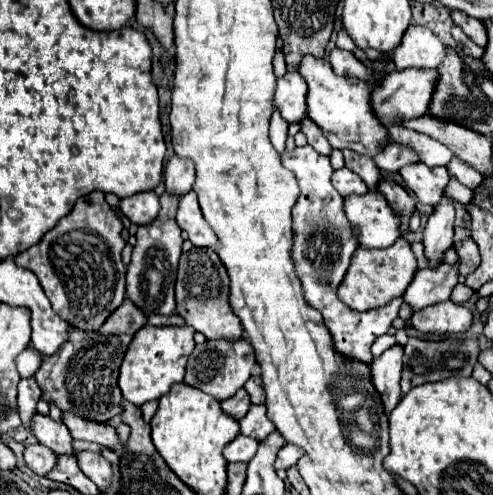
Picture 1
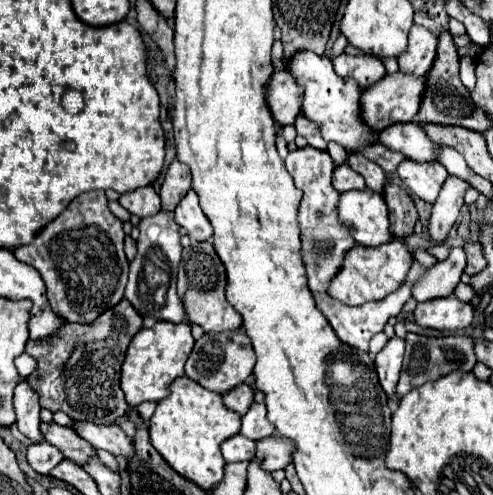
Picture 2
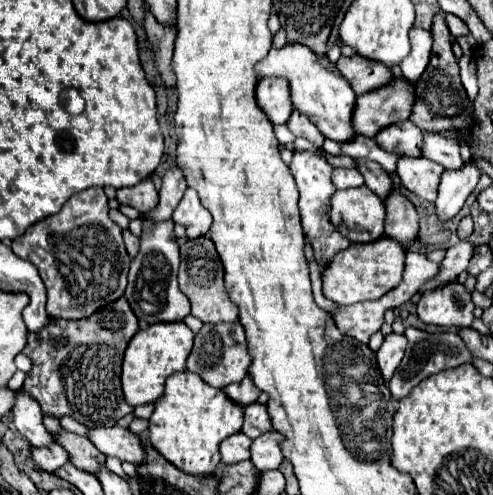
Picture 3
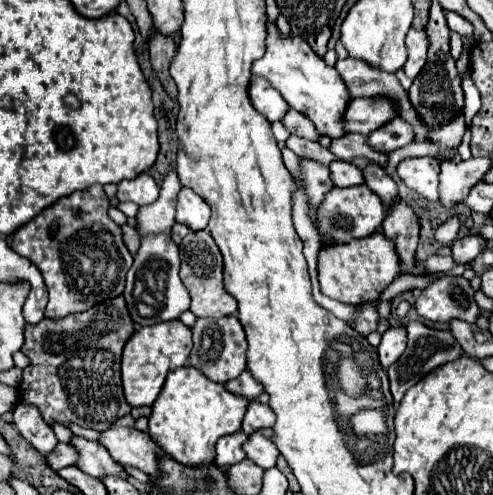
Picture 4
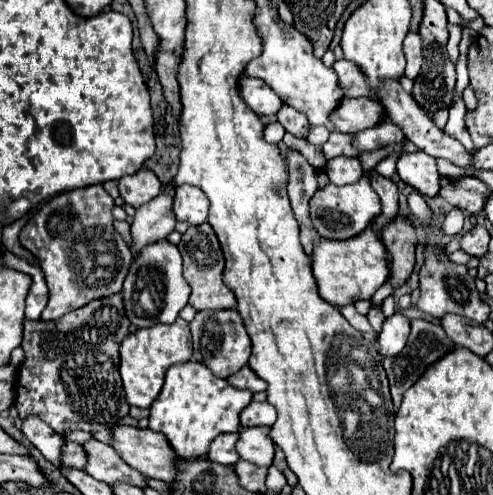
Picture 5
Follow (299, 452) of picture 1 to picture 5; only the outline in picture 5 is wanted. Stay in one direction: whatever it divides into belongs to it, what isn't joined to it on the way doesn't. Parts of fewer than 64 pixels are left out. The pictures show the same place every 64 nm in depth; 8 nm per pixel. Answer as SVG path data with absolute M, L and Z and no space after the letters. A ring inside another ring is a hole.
M240 428L240 440L236 442L236 450L240 458L256 466L270 466L274 460L274 442L270 440L270 428Z

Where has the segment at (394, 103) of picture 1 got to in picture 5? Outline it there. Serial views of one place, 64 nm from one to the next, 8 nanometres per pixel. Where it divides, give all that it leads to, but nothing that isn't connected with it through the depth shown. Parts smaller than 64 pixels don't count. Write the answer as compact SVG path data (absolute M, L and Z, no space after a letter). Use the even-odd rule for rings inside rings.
M344 98L340 106L332 112L330 120L336 124L338 132L356 134L364 128L372 128L380 124L380 112L386 112L382 104L370 98Z

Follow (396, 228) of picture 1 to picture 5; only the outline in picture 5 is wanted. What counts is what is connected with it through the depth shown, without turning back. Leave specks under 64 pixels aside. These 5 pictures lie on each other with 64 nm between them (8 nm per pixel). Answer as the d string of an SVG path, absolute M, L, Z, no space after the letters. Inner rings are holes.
M364 174L356 184L348 186L326 186L324 190L318 190L314 198L310 200L310 220L318 234L328 240L348 240L364 232L372 220L380 216L380 198L368 184L368 174Z

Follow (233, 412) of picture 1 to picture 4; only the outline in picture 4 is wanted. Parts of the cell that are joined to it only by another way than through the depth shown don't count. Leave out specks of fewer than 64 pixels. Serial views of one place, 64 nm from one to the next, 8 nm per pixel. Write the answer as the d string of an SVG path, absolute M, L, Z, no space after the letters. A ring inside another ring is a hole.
M248 370L242 372L236 380L230 380L230 382L226 384L226 388L228 388L228 392L232 392L232 394L244 396L246 400L256 400L256 398L264 392L264 386L262 386L260 382L256 382Z

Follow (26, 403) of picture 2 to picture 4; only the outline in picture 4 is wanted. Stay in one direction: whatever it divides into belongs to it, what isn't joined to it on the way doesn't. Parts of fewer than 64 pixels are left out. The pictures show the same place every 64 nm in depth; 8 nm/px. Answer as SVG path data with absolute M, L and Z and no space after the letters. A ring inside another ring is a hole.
M16 404L14 408L14 424L18 432L42 454L50 454L54 444L58 444L52 428L44 422L38 408L32 408L32 404Z

